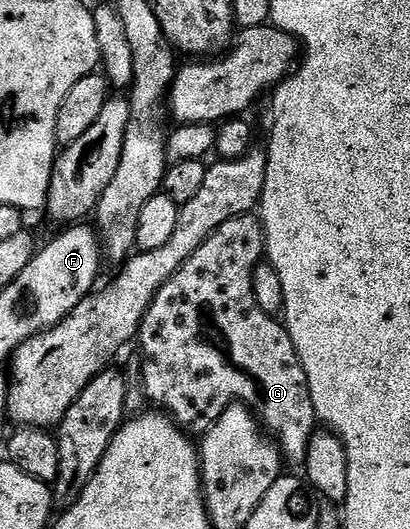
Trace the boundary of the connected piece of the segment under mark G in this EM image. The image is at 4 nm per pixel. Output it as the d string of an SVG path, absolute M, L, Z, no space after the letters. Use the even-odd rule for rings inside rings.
M256 216L233 217L209 236L207 243L203 243L203 247L199 247L199 251L195 251L195 255L191 255L191 259L187 259L187 263L183 263L183 267L179 267L177 274L171 279L167 279L167 283L163 283L163 287L150 303L149 310L145 312L139 334L142 357L141 381L145 384L146 395L157 404L154 406L158 410L168 413L190 435L206 433L219 419L219 415L223 415L223 411L227 411L229 405L234 403L248 405L257 414L262 426L272 434L277 444L280 445L284 460L288 464L290 461L291 464L301 467L304 466L307 459L307 447L311 443L313 434L318 432L319 418L315 411L315 403L311 403L307 375L303 371L303 363L299 363L299 355L295 351L295 343L291 343L291 335L286 331L284 324L276 316L265 313L263 307L259 307L259 303L255 299L255 291L253 290L255 267L262 264L265 256L265 229Z

